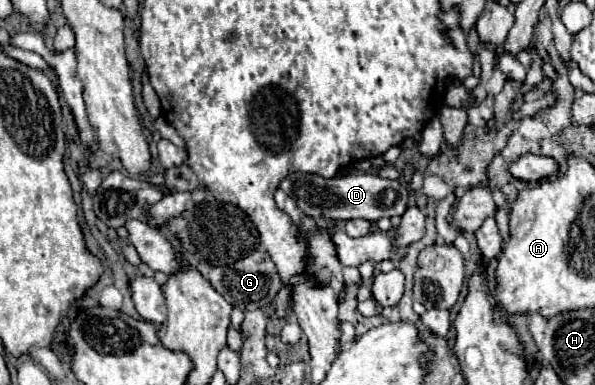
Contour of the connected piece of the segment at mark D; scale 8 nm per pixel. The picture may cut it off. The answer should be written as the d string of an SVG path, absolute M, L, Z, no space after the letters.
M291 173L279 185L291 199L295 199L297 207L309 217L327 217L331 221L349 221L349 219L367 219L375 223L381 217L403 215L407 209L407 187L401 181L383 179L375 173L351 173L351 175L335 175L325 179L313 173Z

